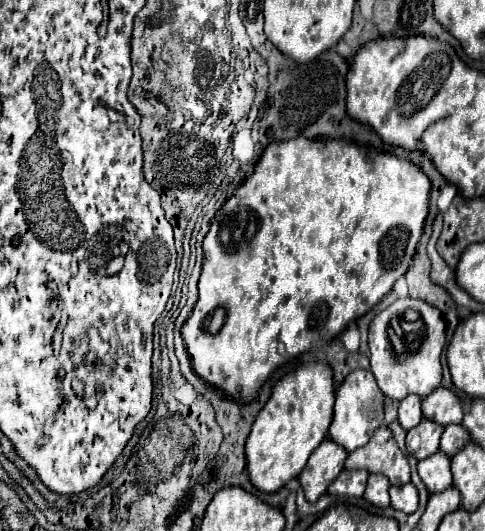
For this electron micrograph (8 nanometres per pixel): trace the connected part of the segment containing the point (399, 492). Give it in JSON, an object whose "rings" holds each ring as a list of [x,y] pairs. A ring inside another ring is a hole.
{"rings":[[[402,484],[402,486],[390,486],[390,500],[392,508],[400,510],[404,514],[412,514],[418,508],[418,490],[414,484]]]}

